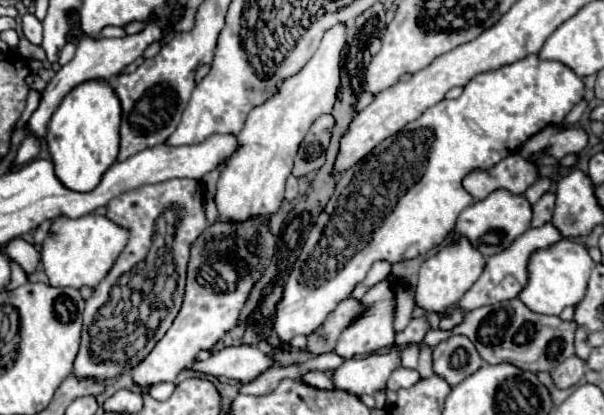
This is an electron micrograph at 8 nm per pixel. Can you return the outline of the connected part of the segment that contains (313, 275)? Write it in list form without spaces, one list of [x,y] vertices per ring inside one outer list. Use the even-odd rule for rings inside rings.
[[[529,54],[527,58],[505,64],[493,72],[473,76],[463,86],[463,94],[459,98],[441,100],[431,106],[421,118],[409,122],[401,132],[383,140],[355,166],[345,170],[331,200],[313,224],[285,282],[285,292],[281,296],[281,304],[277,304],[277,316],[273,318],[273,332],[279,340],[289,342],[297,334],[309,336],[315,332],[325,322],[327,314],[345,300],[359,282],[363,282],[373,262],[387,260],[395,264],[425,254],[433,246],[441,244],[453,230],[459,212],[475,202],[461,184],[463,176],[471,170],[487,170],[495,166],[541,128],[563,122],[583,96],[585,84],[569,66]]]

